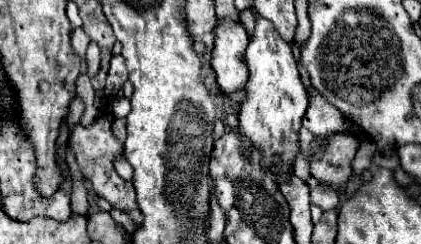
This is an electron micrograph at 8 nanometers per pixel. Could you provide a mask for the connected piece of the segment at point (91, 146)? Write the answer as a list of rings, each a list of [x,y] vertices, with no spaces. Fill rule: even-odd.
[[[106,112],[106,114],[100,114],[100,116],[92,122],[90,128],[84,128],[82,124],[78,124],[78,126],[72,130],[72,136],[70,136],[70,148],[72,148],[72,152],[74,152],[76,160],[78,160],[78,166],[80,166],[82,174],[94,184],[96,194],[102,194],[114,208],[126,212],[126,214],[136,222],[136,226],[140,226],[140,222],[142,222],[142,212],[140,212],[140,208],[138,208],[138,204],[136,204],[136,194],[134,194],[132,182],[122,180],[122,178],[116,174],[114,166],[112,166],[114,158],[116,158],[118,154],[122,154],[122,144],[120,144],[120,142],[114,138],[114,134],[110,132],[112,120],[114,120],[112,114]]]

